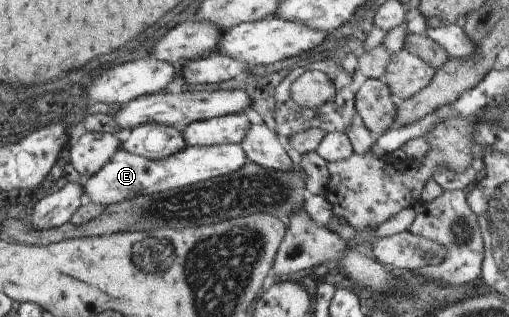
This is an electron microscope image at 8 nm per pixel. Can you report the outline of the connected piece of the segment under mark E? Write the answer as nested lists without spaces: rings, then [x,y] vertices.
[[[225,143],[215,146],[186,146],[183,151],[163,157],[149,159],[135,153],[129,153],[119,147],[113,157],[88,179],[84,179],[85,200],[109,205],[133,199],[138,195],[155,195],[172,189],[187,188],[190,185],[214,180],[239,171],[248,161],[241,144]]]

